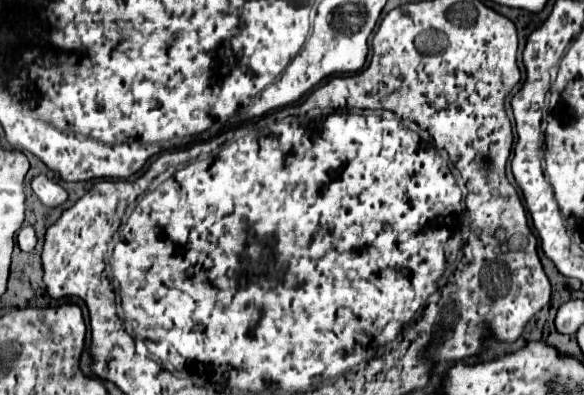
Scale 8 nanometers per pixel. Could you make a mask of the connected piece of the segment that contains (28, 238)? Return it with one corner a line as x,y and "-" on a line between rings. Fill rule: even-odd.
24,226
24,228
20,230
20,234
18,234
18,246
20,246
20,250
24,250
24,252
34,250
34,246
36,246
36,232
34,232
32,226

